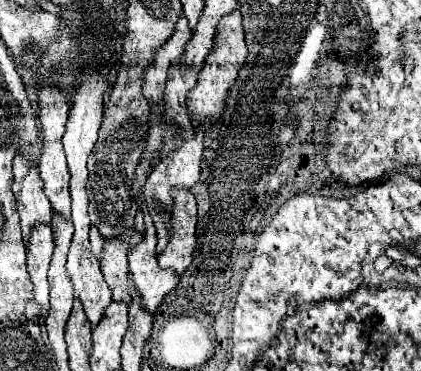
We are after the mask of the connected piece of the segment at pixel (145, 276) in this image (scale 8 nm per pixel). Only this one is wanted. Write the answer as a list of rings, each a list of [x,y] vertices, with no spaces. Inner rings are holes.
[[[143,202],[143,214],[145,214],[145,236],[143,242],[129,252],[129,274],[131,280],[141,294],[141,306],[149,314],[159,312],[159,304],[165,294],[169,294],[177,286],[177,274],[173,270],[161,270],[157,266],[157,254],[155,254],[155,226],[147,212],[147,206]]]

